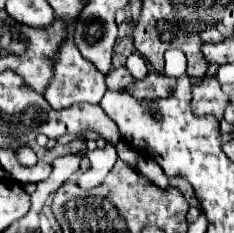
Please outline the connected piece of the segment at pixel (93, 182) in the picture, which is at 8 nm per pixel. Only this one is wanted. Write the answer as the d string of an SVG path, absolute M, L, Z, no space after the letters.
M107 145L103 149L96 149L96 151L88 151L86 154L90 166L94 171L96 171L96 178L90 178L91 180L77 180L78 185L85 189L90 189L101 185L106 175L112 167L112 163L117 161L118 155L115 147L112 145Z

